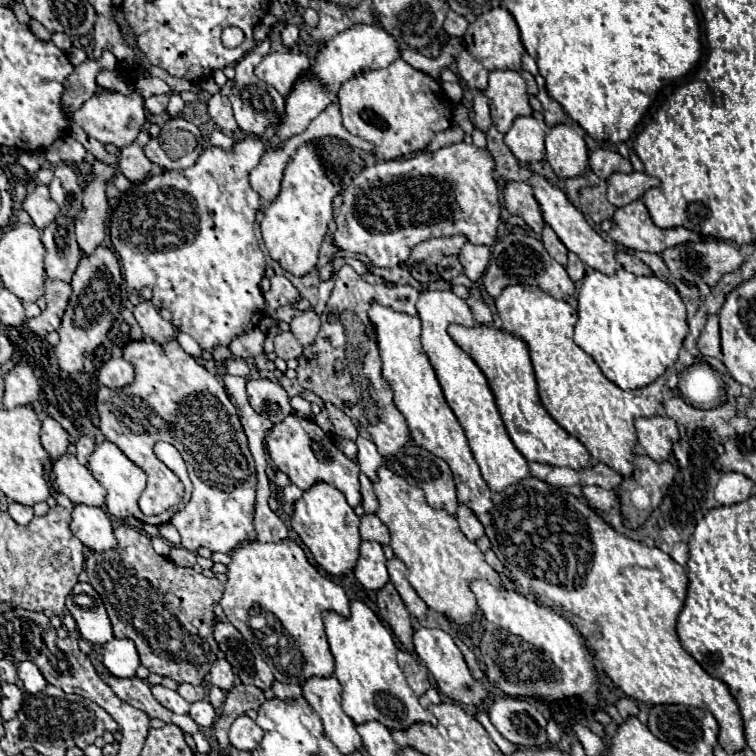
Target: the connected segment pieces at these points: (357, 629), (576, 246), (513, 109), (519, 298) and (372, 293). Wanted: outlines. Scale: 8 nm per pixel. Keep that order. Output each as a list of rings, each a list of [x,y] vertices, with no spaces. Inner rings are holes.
[[[350,600],[350,616],[340,616],[332,610],[324,612],[324,626],[326,626],[326,636],[330,642],[330,650],[336,660],[336,670],[334,676],[342,684],[342,710],[356,722],[368,722],[368,720],[378,720],[386,728],[408,728],[408,724],[414,722],[430,722],[436,724],[436,718],[420,706],[418,696],[412,692],[408,686],[404,672],[396,664],[396,644],[392,634],[384,628],[384,624],[378,620],[378,616],[360,600]]]
[[[536,172],[528,178],[528,186],[534,192],[534,198],[536,198],[538,206],[540,206],[540,214],[542,214],[544,222],[556,232],[556,236],[562,240],[562,244],[570,252],[574,252],[586,266],[590,266],[590,268],[594,268],[598,272],[604,272],[604,274],[614,274],[620,268],[616,264],[616,260],[614,260],[614,254],[616,254],[614,244],[606,242],[592,226],[588,226],[588,222],[584,220],[584,216],[568,202],[566,194],[560,188],[552,186],[542,174],[536,174]]]
[[[492,70],[486,98],[492,114],[492,124],[500,134],[506,134],[518,116],[532,116],[526,84],[518,72]]]
[[[506,286],[496,298],[496,310],[502,320],[502,328],[528,344],[530,360],[536,372],[540,402],[546,412],[576,440],[580,440],[590,456],[622,476],[632,474],[632,456],[636,446],[634,418],[656,416],[660,412],[662,394],[668,386],[676,386],[680,374],[692,366],[696,352],[696,336],[688,336],[680,358],[672,368],[668,368],[658,380],[644,388],[620,390],[610,382],[598,364],[574,344],[574,324],[578,320],[576,310],[564,302],[556,300],[550,294],[542,292],[536,286]]]
[[[348,264],[336,274],[332,296],[320,314],[322,326],[314,344],[306,346],[298,358],[298,384],[304,390],[314,392],[336,408],[344,410],[356,424],[362,438],[376,444],[384,458],[394,456],[410,440],[410,428],[406,418],[394,404],[394,390],[390,382],[382,376],[382,360],[378,352],[378,340],[374,324],[368,316],[370,304],[378,302],[396,312],[416,316],[418,290],[412,286],[378,286],[368,284],[362,276]]]

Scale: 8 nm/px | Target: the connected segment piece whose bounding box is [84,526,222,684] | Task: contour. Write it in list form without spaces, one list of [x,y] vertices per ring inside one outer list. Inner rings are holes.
[[[118,526],[114,528],[114,536],[118,540],[116,548],[104,552],[90,552],[86,556],[84,570],[88,572],[90,586],[100,594],[108,616],[112,620],[112,630],[116,638],[130,638],[134,640],[140,662],[160,676],[170,676],[178,684],[202,684],[204,676],[210,672],[212,662],[216,660],[216,642],[212,640],[212,606],[222,596],[222,584],[218,578],[206,578],[198,574],[194,568],[180,568],[168,558],[154,552],[150,538],[134,528]]]

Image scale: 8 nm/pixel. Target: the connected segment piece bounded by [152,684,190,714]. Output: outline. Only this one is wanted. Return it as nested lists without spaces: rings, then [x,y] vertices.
[[[162,684],[152,686],[152,694],[154,694],[154,698],[156,698],[164,708],[168,708],[168,710],[172,710],[172,712],[176,712],[176,714],[186,714],[188,708],[190,708],[190,702],[186,702],[178,692],[174,692],[174,690],[170,690],[170,688],[162,686]]]

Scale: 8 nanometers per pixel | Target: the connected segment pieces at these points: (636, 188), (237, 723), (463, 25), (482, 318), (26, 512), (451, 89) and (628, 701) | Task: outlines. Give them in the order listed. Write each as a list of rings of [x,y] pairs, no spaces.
[[[630,172],[630,174],[612,174],[608,178],[608,200],[616,206],[622,208],[638,198],[644,196],[646,190],[660,186],[660,180],[642,172]]]
[[[240,716],[234,720],[234,724],[230,726],[228,730],[228,738],[230,738],[230,744],[238,750],[246,750],[246,752],[252,752],[260,740],[262,740],[262,728],[248,716]]]
[[[448,12],[446,16],[446,20],[444,20],[444,30],[450,36],[462,36],[464,32],[466,32],[466,28],[468,28],[469,23],[467,22],[464,16],[460,16],[460,14],[456,14],[456,12]]]
[[[470,290],[472,292],[472,298],[466,300],[474,312],[474,318],[478,324],[490,324],[492,322],[492,314],[490,314],[490,308],[488,304],[480,298],[480,292],[478,290]]]
[[[12,502],[12,504],[10,504],[8,514],[10,514],[18,524],[28,524],[28,522],[34,518],[34,510],[32,510],[30,506],[24,506],[24,504],[18,504],[18,502]]]
[[[442,82],[442,88],[444,88],[444,92],[448,94],[450,100],[454,100],[454,102],[462,100],[462,86],[460,84],[456,84],[456,82]]]
[[[620,698],[616,702],[616,708],[618,708],[618,712],[620,712],[622,718],[626,718],[628,714],[638,714],[638,704],[632,698]]]

